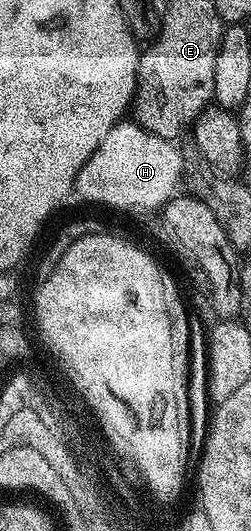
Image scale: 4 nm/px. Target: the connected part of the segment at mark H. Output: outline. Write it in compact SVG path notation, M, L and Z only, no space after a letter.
M119 123L104 135L100 147L86 161L78 190L96 201L96 206L137 205L141 211L161 210L170 187L182 181L182 158L174 141L160 139L133 123Z

